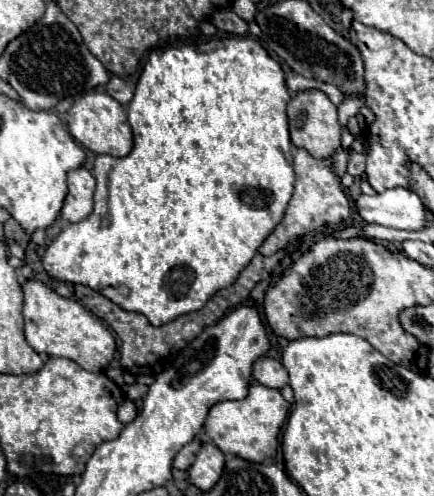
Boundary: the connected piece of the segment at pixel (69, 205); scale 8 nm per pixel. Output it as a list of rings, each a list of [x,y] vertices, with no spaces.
[[[80,167],[80,169],[70,171],[68,173],[68,195],[64,199],[60,217],[70,223],[78,223],[86,219],[94,209],[94,199],[92,199],[94,189],[96,189],[96,179],[92,177],[88,169]]]

